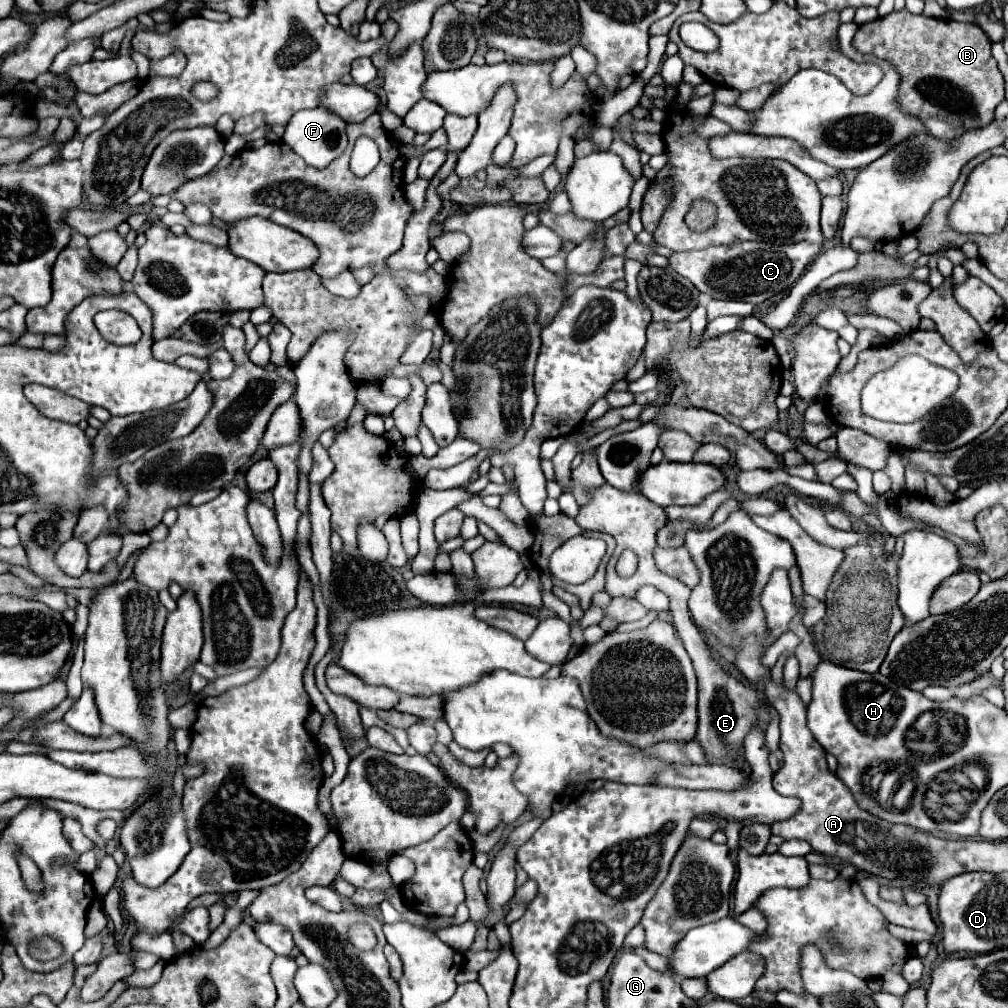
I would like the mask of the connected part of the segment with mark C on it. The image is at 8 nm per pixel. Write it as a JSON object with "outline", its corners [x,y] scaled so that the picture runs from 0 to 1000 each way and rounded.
{"outline":[[[742,239],[730,241],[726,245],[702,245],[696,249],[669,251],[665,255],[665,265],[671,267],[683,279],[687,279],[692,289],[702,291],[708,297],[730,297],[754,303],[776,291],[780,285],[786,287],[786,283],[794,277],[794,273],[810,257],[810,253],[813,253],[815,247],[817,243],[802,239],[772,245]]]}

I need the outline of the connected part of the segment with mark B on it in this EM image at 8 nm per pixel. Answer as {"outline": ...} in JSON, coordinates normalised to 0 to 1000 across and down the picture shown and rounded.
{"outline":[[[899,9],[885,11],[865,23],[853,25],[849,33],[849,49],[853,53],[867,53],[871,59],[881,59],[895,76],[891,102],[899,112],[911,114],[919,128],[935,140],[944,140],[962,128],[974,128],[986,120],[986,108],[996,100],[996,76],[982,53],[982,39],[966,23],[950,23],[907,15]]]}

